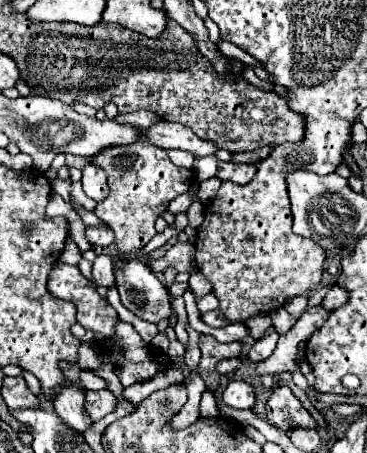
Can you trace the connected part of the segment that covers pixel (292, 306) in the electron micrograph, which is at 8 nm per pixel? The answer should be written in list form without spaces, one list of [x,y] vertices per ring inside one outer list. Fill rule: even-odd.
[[[306,295],[294,297],[294,299],[290,299],[290,301],[284,305],[284,309],[286,309],[290,315],[294,315],[296,319],[306,311],[306,307],[308,307],[308,297],[306,297]]]

